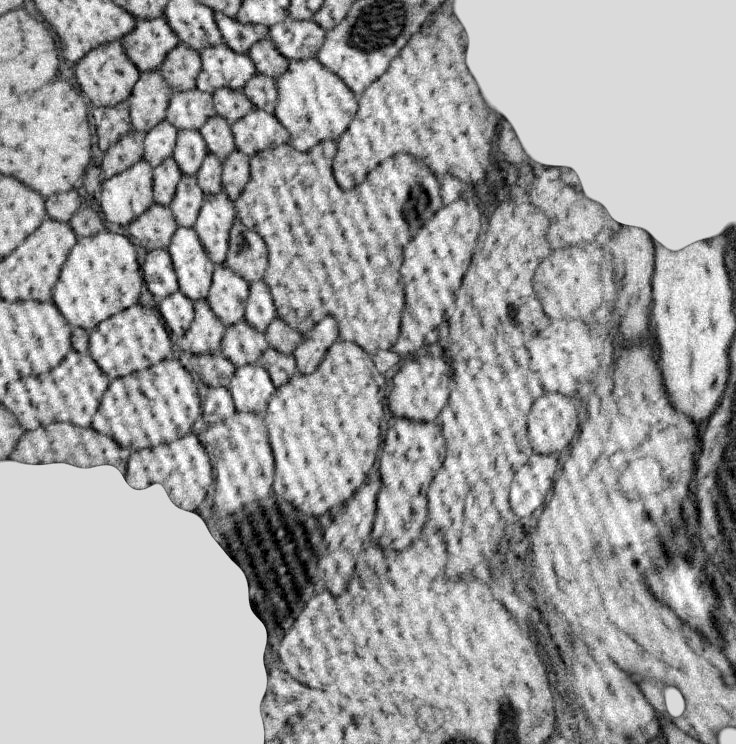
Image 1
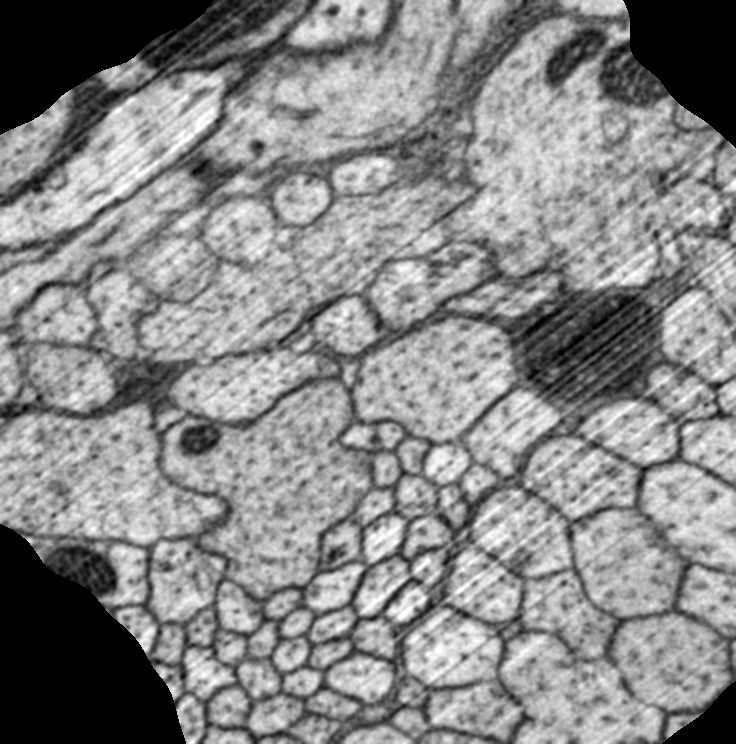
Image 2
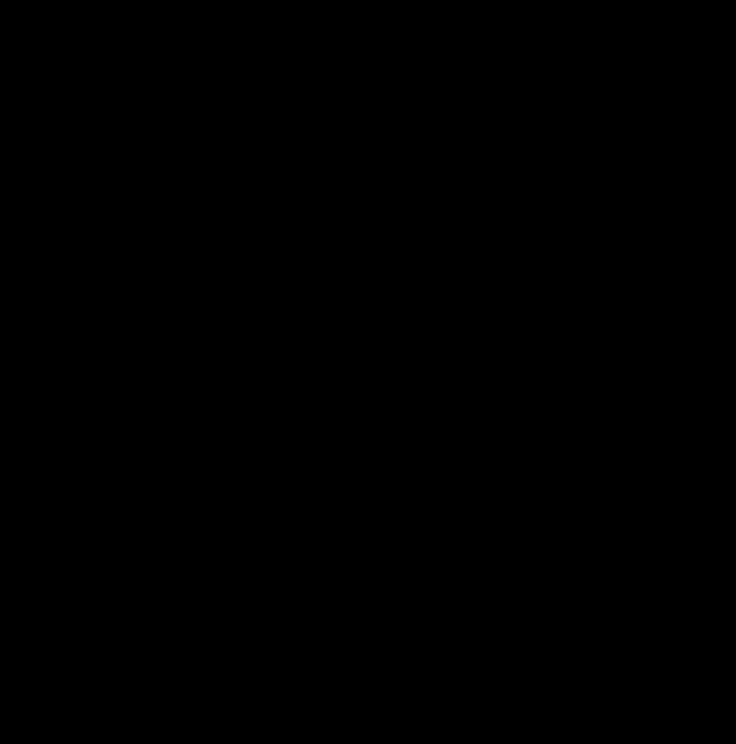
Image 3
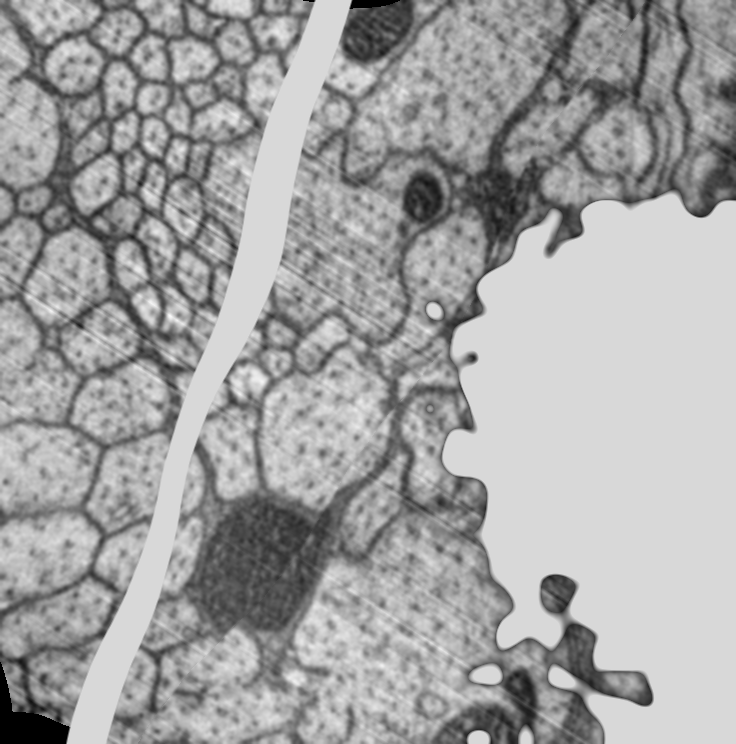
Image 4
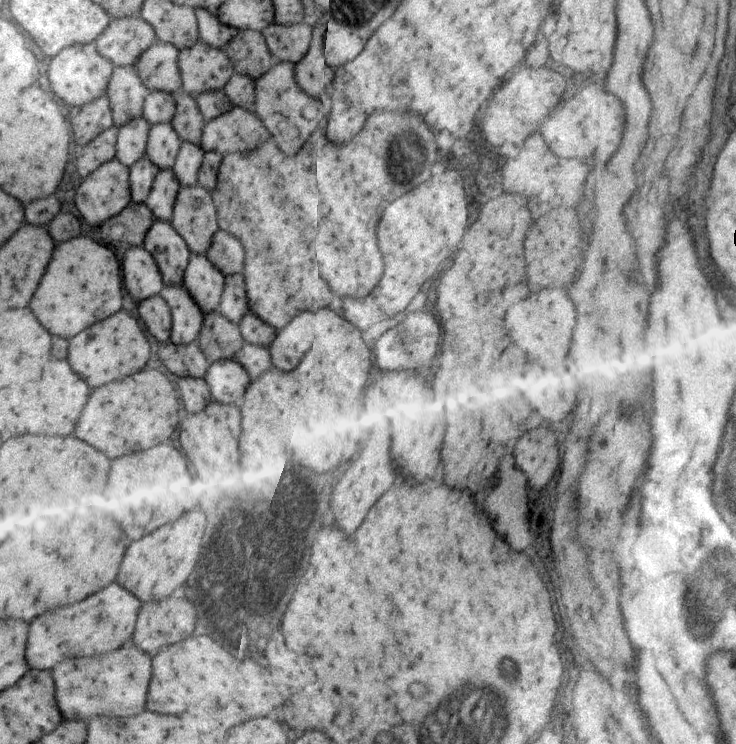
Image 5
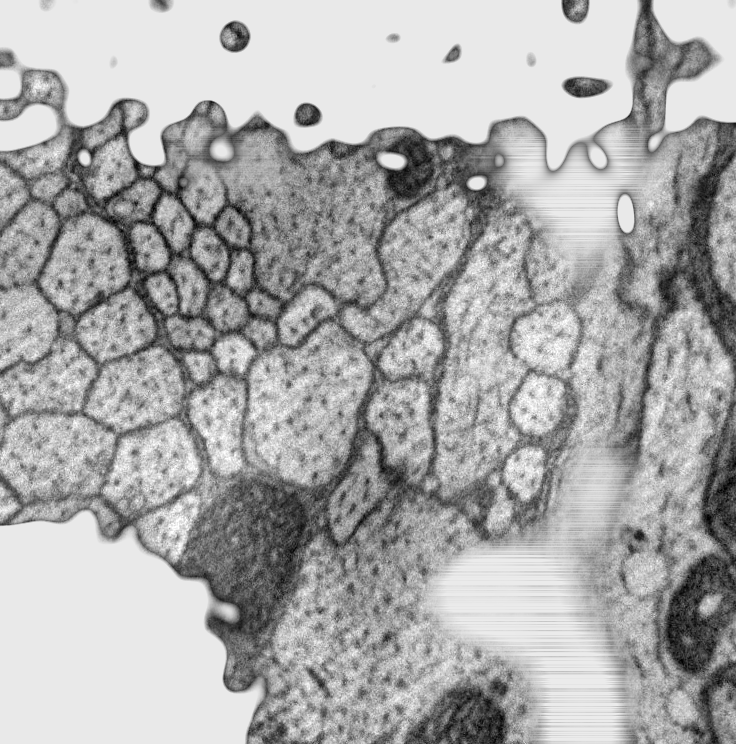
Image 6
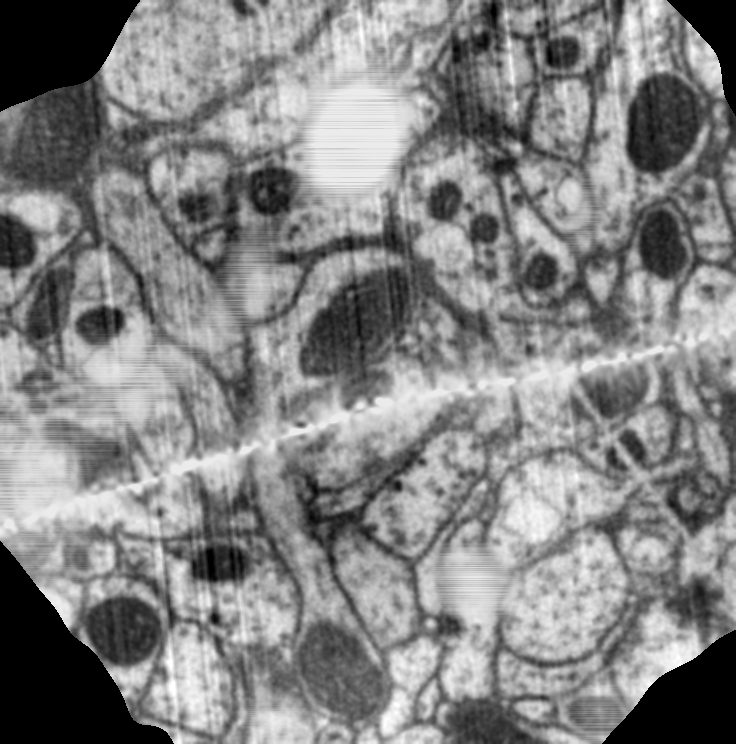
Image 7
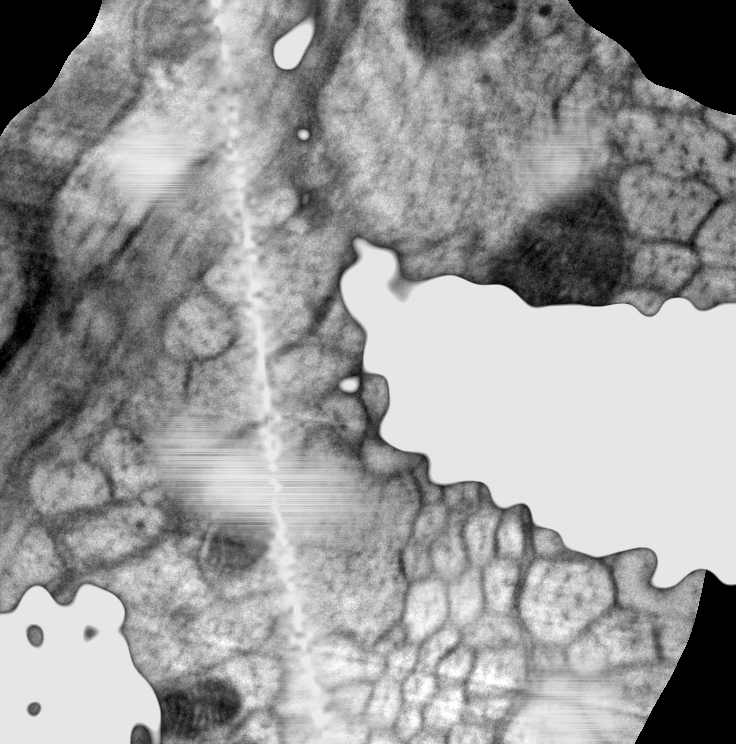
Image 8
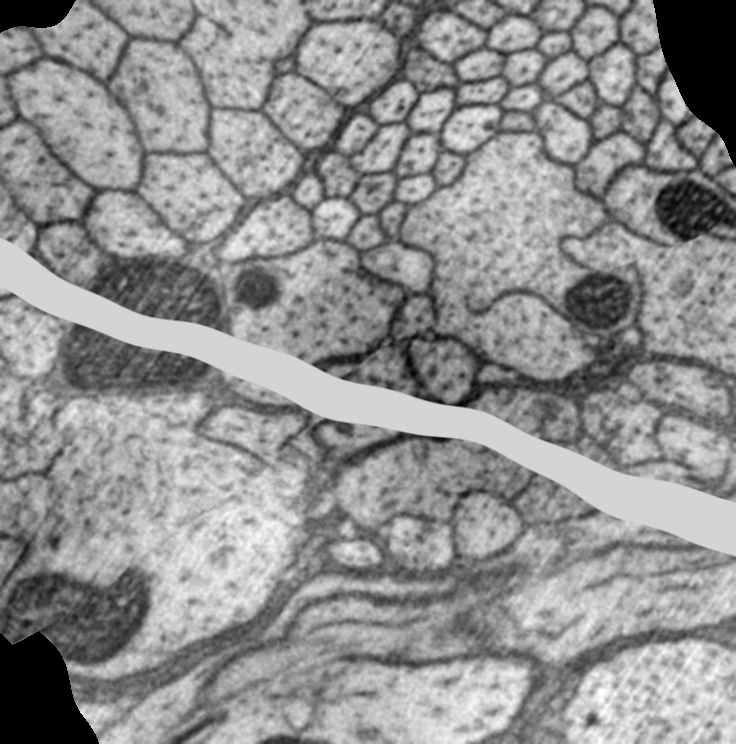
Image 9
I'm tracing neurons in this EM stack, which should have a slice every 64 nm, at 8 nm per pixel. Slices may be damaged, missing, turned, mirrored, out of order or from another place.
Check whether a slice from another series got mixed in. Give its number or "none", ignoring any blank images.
7

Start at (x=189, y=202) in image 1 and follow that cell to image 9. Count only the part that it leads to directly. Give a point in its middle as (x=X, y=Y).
(x=490, y=91)

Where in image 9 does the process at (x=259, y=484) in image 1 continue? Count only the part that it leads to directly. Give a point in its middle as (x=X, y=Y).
(x=276, y=227)

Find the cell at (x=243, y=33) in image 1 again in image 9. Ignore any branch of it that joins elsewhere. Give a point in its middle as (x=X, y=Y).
(x=649, y=68)

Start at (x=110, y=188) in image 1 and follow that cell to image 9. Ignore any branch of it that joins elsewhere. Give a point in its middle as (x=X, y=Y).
(x=447, y=38)

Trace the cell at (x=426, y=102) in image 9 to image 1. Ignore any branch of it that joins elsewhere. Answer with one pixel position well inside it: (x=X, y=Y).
(x=194, y=272)

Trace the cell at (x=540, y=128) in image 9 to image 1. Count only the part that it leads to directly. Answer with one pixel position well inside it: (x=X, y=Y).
(x=256, y=132)

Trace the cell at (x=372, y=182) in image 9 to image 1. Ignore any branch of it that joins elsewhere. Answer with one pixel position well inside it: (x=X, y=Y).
(x=242, y=345)

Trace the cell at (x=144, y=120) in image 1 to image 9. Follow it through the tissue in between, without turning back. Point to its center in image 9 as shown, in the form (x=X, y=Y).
(x=558, y=12)

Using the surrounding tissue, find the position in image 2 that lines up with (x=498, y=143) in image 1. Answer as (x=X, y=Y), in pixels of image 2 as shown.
(x=106, y=401)

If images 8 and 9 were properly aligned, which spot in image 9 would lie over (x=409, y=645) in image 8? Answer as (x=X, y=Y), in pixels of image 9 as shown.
(x=501, y=112)

